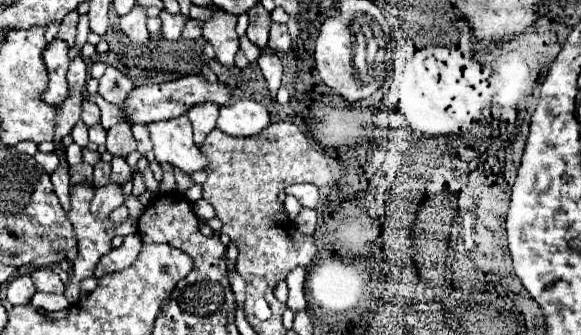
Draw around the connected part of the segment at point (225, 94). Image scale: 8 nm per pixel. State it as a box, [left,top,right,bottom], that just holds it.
[124,76,230,126]

